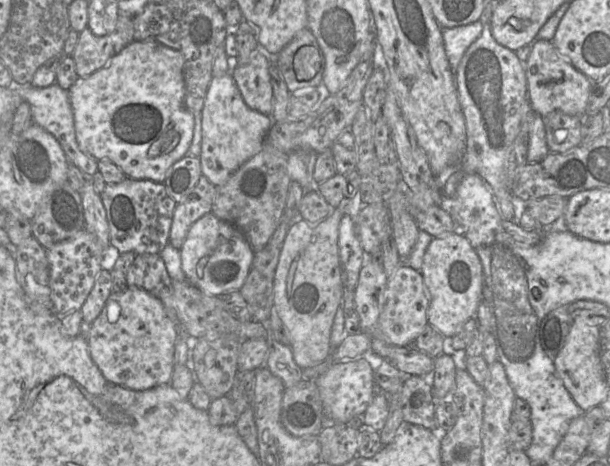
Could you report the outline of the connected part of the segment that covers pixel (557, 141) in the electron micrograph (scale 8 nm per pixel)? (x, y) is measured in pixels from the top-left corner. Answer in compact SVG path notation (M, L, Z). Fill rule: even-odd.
M554 110L543 117L549 152L567 152L581 144L581 117Z

